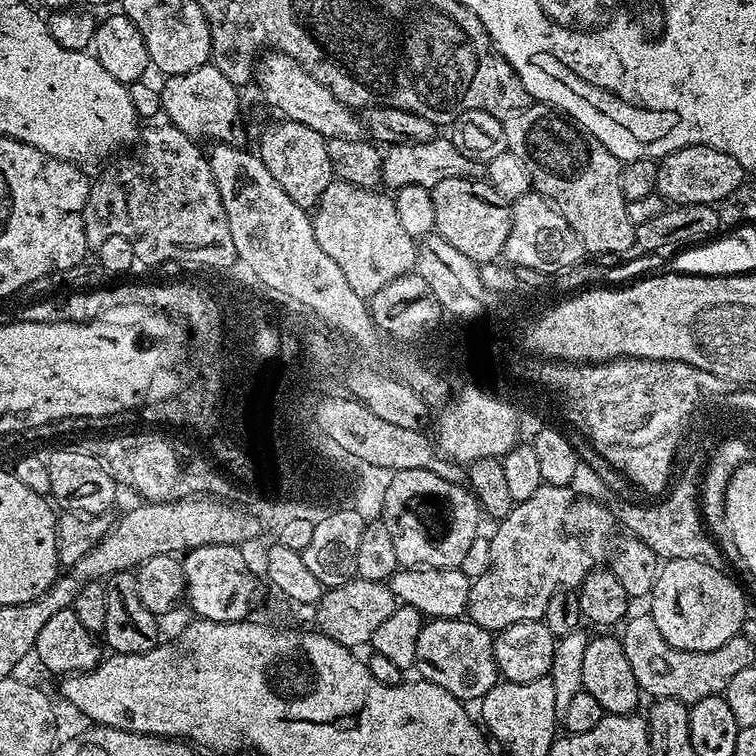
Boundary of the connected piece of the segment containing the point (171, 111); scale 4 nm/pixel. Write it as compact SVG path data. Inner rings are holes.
M211 62L186 74L169 76L160 88L160 107L163 115L178 130L201 141L236 144L244 136L240 121L240 96L237 85L230 82ZM201 136L201 137L200 137ZM204 139L204 140L203 140Z

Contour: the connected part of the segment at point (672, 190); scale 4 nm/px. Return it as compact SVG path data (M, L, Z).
M691 144L677 152L671 152L656 165L656 192L669 205L710 204L719 205L738 186L745 183L746 173L742 165L730 154L714 150L705 144Z

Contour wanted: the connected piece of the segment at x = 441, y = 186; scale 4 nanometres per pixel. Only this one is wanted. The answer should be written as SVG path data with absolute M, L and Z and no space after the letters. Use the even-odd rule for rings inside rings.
M442 178L442 182L430 189L432 201L434 202L434 218L436 219L435 231L440 234L446 242L450 243L456 250L473 261L477 266L481 266L492 261L501 259L504 243L510 234L512 225L512 210L506 203L504 197L494 190L487 179L473 178Z

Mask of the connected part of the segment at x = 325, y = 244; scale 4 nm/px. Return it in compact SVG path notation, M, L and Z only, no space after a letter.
M336 178L330 186L326 186L322 198L311 213L311 218L318 246L322 246L322 250L326 250L326 254L330 254L334 262L338 262L338 270L346 274L346 282L350 282L354 294L365 298L379 297L382 286L394 282L394 278L417 267L417 241L410 234L406 234L406 230L402 227L396 201L391 195L383 196L380 190L359 188Z

